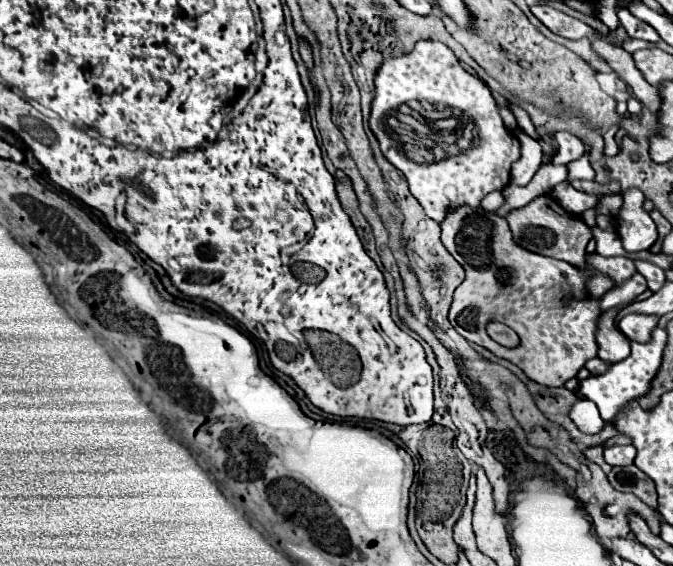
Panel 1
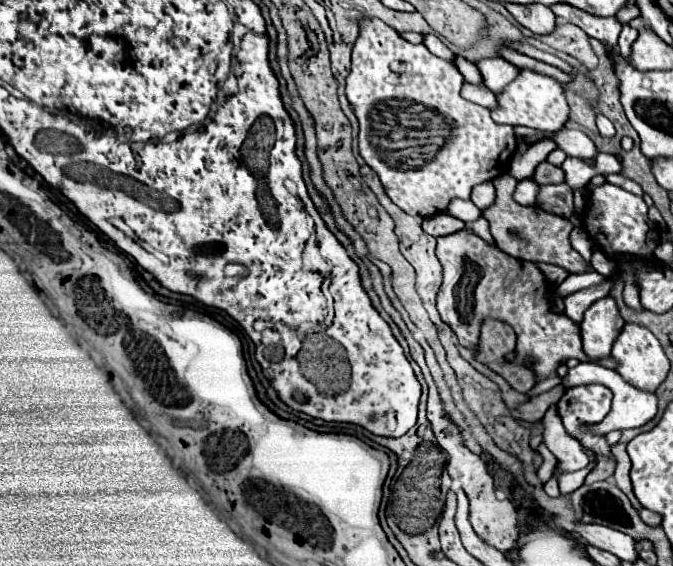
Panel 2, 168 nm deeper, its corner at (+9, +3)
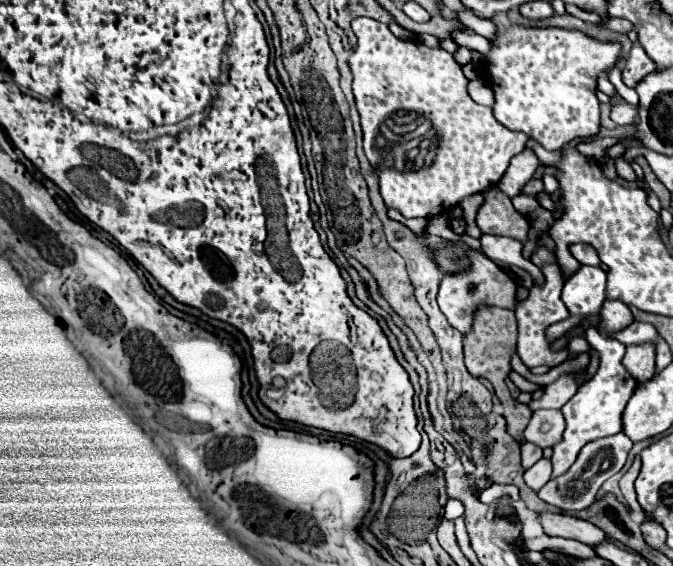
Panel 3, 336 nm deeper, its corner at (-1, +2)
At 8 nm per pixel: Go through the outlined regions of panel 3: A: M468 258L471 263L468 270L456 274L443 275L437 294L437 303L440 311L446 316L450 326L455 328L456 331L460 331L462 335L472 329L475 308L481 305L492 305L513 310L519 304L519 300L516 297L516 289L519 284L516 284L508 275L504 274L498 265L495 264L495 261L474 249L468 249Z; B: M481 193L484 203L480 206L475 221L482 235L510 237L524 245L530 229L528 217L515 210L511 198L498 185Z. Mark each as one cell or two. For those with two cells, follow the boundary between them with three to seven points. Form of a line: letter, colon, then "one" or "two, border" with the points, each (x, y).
A: one
B: one

